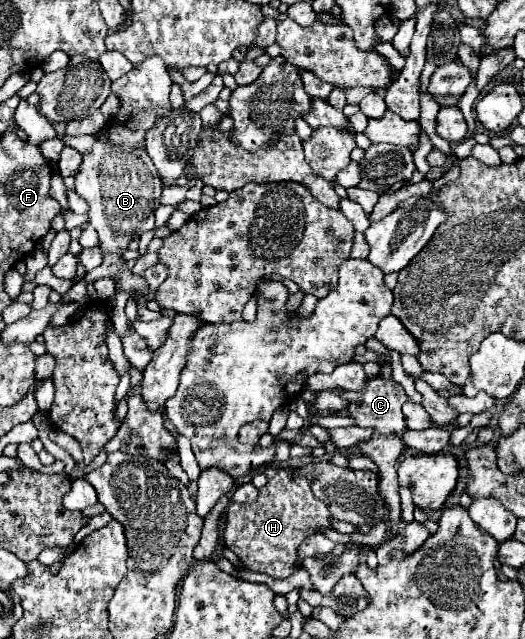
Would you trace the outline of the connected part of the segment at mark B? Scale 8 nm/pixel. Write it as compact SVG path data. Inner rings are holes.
M103 131L95 133L93 151L83 157L83 163L75 177L75 191L89 205L89 223L99 235L99 249L103 253L103 263L73 285L62 299L87 304L90 301L87 284L101 277L111 277L119 285L119 289L125 291L135 301L137 297L147 299L149 297L147 281L125 269L123 253L127 251L127 245L135 233L140 236L155 227L155 209L159 207L161 189L163 189L161 177L145 149L109 145L103 141L105 137L101 133Z

